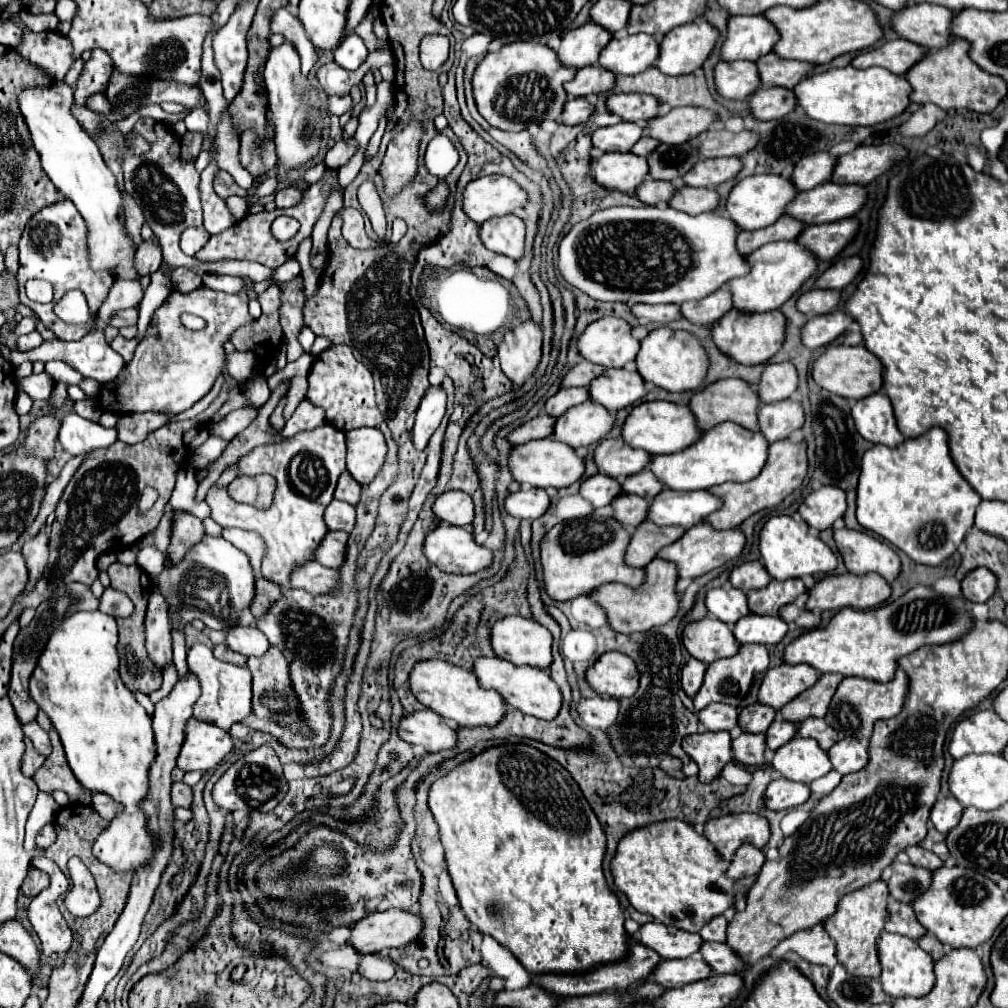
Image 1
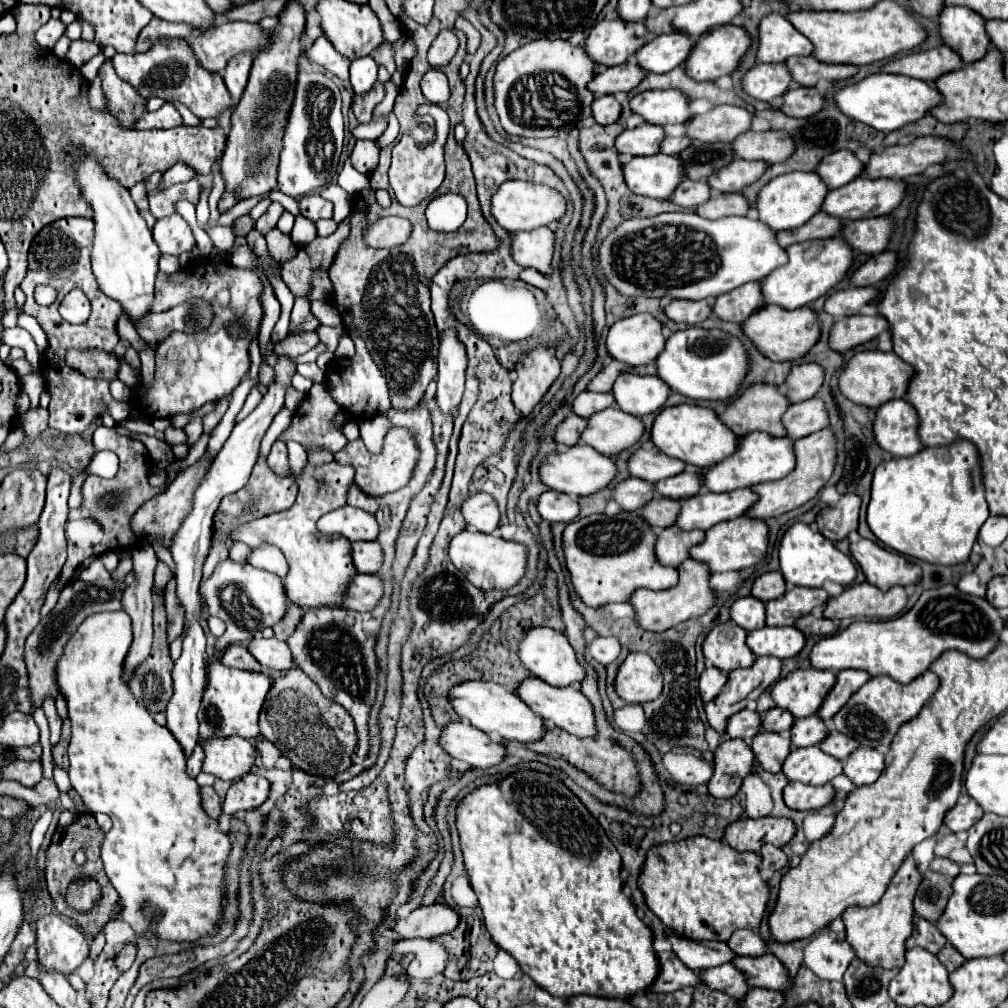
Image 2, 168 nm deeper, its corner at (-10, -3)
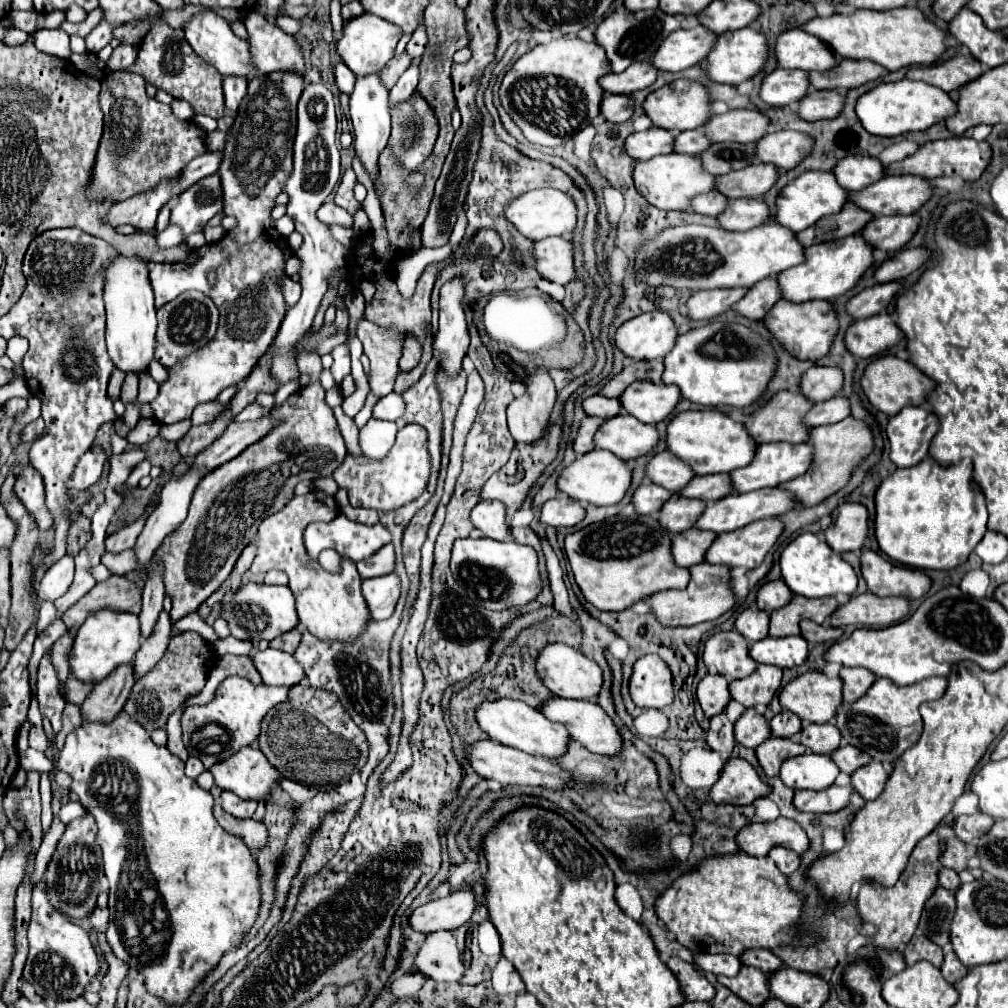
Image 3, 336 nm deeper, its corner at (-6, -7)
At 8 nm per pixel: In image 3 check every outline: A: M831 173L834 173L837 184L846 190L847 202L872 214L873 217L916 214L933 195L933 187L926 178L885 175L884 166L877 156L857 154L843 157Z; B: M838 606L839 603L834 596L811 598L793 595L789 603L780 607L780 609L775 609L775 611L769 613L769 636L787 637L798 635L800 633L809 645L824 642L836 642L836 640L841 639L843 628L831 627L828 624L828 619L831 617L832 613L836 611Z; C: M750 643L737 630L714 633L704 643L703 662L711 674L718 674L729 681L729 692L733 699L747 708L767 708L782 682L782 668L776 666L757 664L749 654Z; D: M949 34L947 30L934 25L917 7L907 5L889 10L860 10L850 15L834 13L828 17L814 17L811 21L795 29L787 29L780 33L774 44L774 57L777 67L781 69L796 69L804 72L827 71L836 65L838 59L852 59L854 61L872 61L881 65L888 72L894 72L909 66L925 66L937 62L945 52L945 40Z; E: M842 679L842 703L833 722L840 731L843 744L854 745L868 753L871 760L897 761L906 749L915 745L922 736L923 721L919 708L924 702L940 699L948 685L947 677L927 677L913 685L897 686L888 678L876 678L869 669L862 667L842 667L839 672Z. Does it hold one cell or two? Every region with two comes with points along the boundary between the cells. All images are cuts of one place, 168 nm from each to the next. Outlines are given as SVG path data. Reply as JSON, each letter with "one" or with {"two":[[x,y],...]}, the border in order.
{"A":{"two":[[885,175],[863,188],[847,192]]},"B":{"two":[[827,623],[818,623],[805,618],[798,625],[800,632]]},"C":{"two":[[757,664],[755,669],[749,674],[740,678],[734,678],[729,682]]},"D":{"two":[[799,28],[816,36],[838,58]]},"E":{"two":[[877,678],[862,696],[843,705]]}}

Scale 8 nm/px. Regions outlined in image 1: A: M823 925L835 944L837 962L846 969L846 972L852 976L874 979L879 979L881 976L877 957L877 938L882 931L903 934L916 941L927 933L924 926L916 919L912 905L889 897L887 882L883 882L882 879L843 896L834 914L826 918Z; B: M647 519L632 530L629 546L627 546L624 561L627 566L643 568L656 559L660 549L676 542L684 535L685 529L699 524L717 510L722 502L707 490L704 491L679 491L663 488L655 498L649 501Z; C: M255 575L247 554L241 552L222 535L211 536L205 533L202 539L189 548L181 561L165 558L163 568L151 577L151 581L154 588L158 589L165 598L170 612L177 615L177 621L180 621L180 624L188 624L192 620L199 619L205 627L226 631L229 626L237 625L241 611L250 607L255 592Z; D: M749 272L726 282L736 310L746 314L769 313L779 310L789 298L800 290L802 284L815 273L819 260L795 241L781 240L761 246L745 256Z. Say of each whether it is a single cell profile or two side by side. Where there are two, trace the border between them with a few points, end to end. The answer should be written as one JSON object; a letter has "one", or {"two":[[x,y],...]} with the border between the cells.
{"A":{"two":[[889,897],[886,903],[883,930]]},"B":{"two":[[647,519],[657,525],[681,524],[685,528]]},"C":"one","D":"one"}

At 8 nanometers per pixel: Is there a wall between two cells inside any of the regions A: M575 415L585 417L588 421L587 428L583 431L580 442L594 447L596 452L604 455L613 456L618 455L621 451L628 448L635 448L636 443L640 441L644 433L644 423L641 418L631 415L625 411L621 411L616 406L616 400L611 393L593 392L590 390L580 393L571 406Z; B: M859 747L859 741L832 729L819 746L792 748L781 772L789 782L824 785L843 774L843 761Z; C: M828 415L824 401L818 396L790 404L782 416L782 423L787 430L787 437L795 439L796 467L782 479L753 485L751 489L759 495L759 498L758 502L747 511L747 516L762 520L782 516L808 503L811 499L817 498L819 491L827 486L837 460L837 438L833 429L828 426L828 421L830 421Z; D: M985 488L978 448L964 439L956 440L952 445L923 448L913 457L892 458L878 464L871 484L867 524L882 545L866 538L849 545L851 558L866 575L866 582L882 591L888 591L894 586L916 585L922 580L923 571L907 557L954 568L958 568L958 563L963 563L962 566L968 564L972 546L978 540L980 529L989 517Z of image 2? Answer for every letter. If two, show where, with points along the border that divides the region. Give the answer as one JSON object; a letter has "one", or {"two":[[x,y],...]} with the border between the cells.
{"A":{"two":[[615,406],[609,406],[595,412],[587,420]]},"B":{"two":[[818,748],[830,754],[842,761]]},"C":{"two":[[827,426],[811,432],[795,440]]},"D":{"two":[[882,545],[894,550],[906,557]]}}

